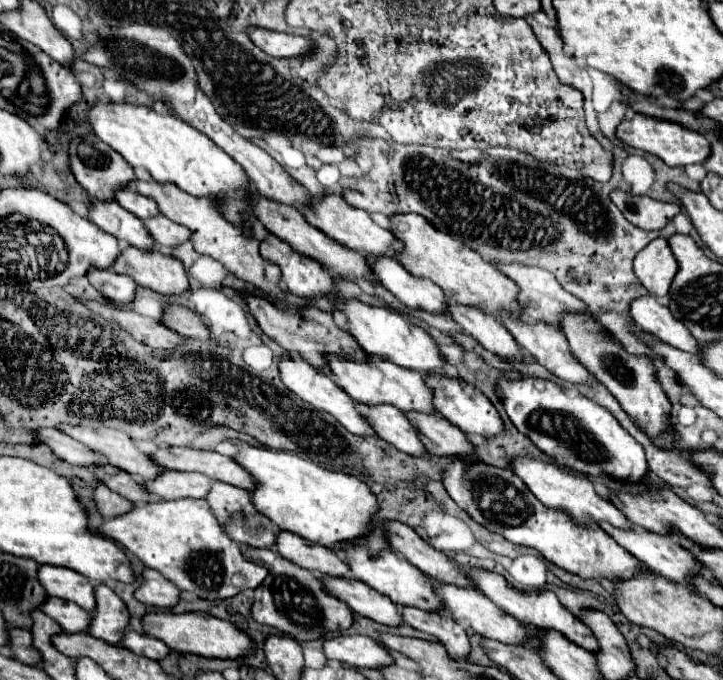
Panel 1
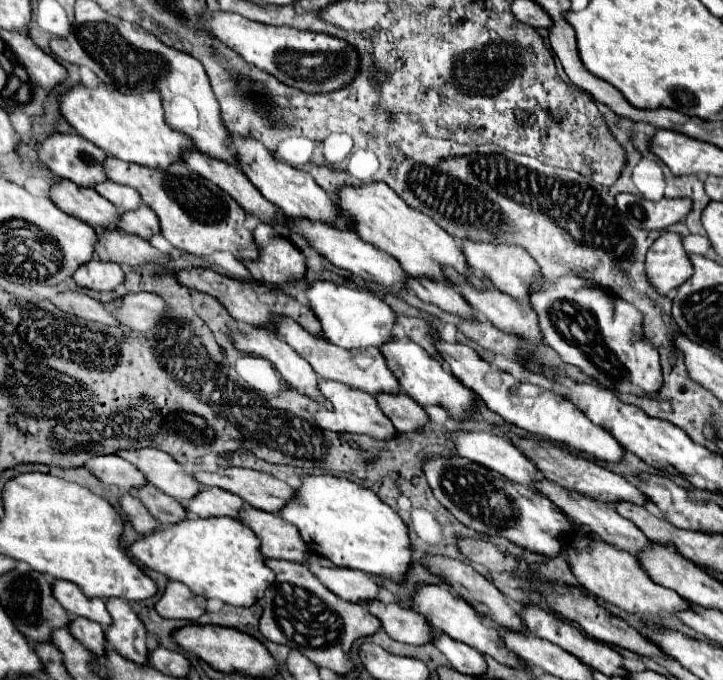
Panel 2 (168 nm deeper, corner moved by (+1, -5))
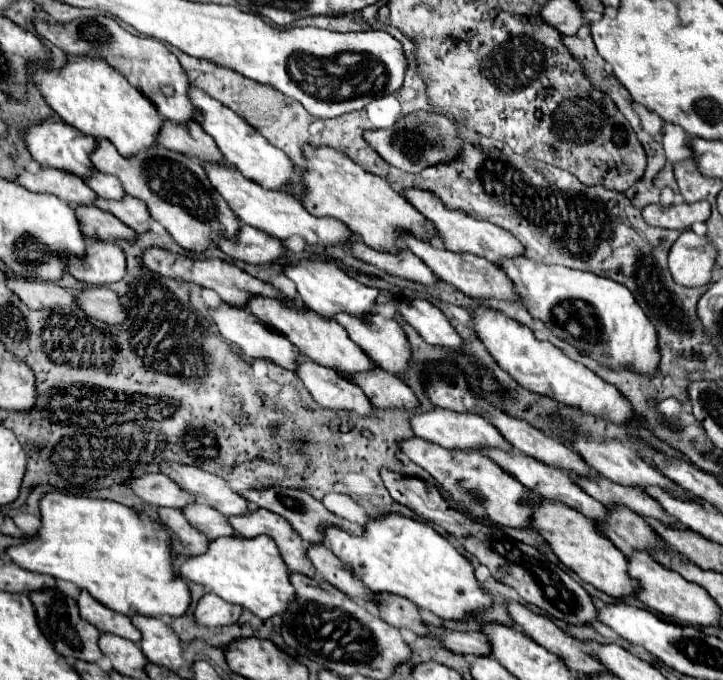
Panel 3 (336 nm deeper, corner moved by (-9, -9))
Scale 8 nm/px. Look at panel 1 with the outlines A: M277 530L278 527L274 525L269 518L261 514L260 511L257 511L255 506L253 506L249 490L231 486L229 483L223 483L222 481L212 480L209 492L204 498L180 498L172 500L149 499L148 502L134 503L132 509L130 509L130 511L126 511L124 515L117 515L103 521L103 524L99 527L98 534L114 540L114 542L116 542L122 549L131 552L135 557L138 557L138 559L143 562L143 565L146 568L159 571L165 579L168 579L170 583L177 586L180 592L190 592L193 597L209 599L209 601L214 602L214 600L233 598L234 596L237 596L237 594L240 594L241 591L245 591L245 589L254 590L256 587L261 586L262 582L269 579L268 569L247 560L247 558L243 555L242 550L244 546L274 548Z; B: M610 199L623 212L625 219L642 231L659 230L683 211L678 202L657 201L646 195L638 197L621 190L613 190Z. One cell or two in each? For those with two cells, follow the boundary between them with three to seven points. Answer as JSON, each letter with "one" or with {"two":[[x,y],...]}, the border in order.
{"A":{"two":[[204,498],[214,518],[227,534],[242,547]]},"B":"one"}

